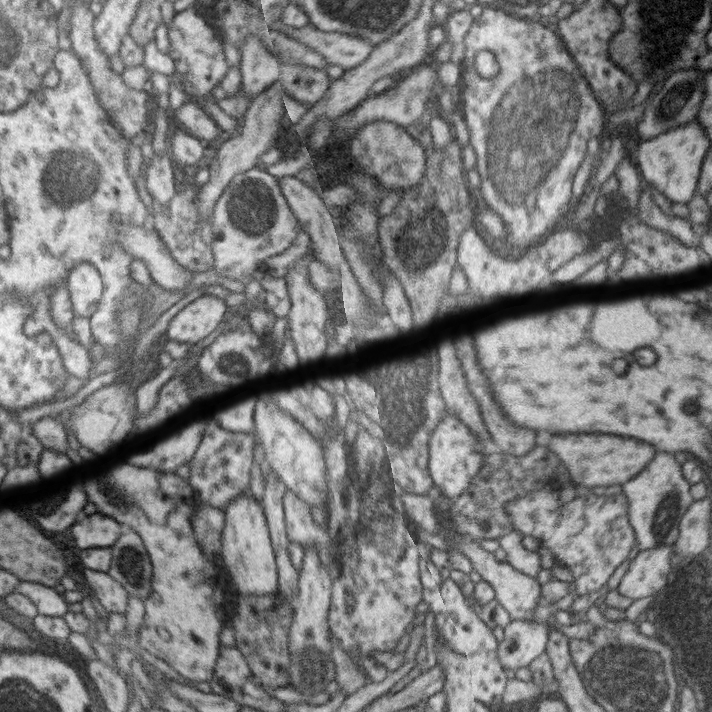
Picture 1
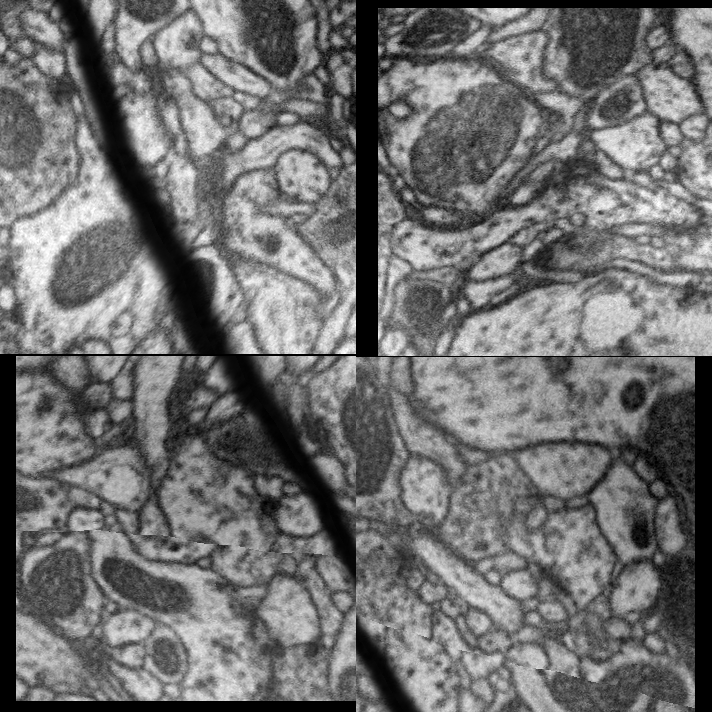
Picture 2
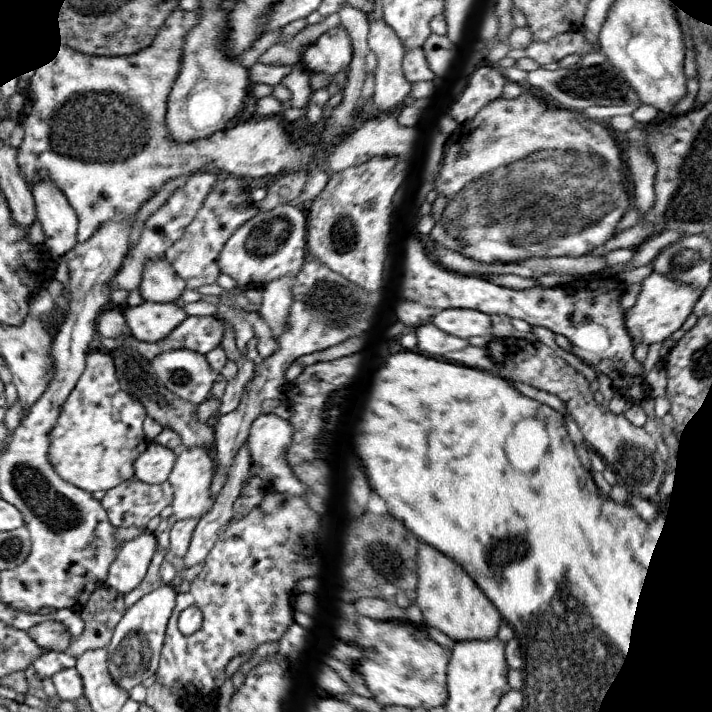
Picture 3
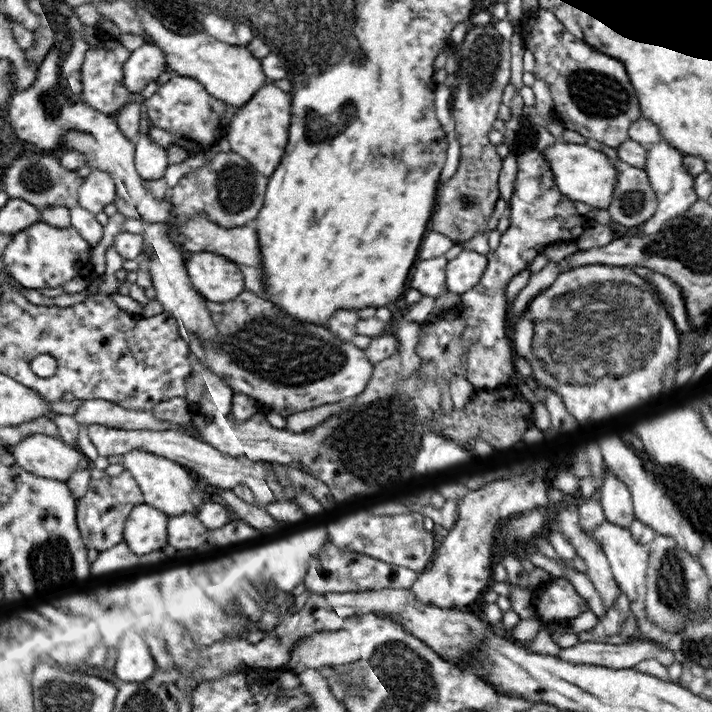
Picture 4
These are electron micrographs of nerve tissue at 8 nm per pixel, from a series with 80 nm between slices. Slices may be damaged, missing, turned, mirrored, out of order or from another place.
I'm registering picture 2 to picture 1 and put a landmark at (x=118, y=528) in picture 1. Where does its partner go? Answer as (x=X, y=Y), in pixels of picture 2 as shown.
(x=146, y=618)

